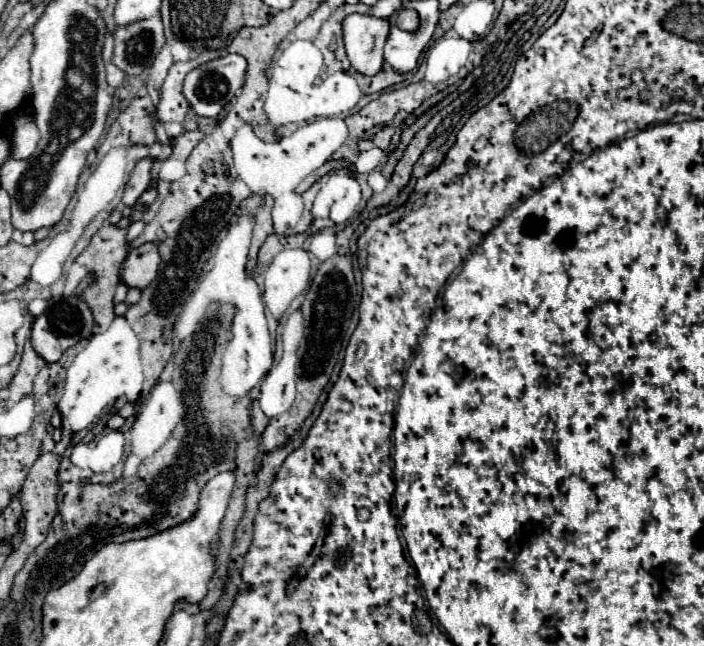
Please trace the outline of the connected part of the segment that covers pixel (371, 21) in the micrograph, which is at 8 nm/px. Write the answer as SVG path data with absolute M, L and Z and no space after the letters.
M355 13L343 21L343 41L347 57L357 73L375 75L381 71L387 33L387 19L377 19L373 15Z

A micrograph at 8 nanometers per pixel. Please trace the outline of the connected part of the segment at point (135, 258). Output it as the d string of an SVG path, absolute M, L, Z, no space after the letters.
M145 243L129 251L127 259L121 265L119 281L125 283L127 287L145 289L155 279L157 267L159 267L157 247L153 247L153 243Z

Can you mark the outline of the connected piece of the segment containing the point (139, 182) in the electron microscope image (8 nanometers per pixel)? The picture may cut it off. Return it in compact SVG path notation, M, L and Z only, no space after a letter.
M145 157L145 159L141 159L137 165L135 165L135 169L133 169L133 173L131 173L131 177L129 177L129 181L127 181L127 187L125 187L125 193L123 193L123 199L121 199L121 203L123 205L127 205L127 207L133 207L135 203L137 203L137 199L141 197L141 193L147 189L147 185L149 185L149 177L151 177L151 157Z

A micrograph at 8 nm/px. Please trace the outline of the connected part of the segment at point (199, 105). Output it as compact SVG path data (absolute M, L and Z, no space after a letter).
M227 55L221 59L213 59L209 63L199 65L185 77L183 85L183 95L191 103L191 109L201 115L201 117L215 117L221 113L221 109L235 97L239 95L243 83L245 83L245 73L247 73L247 59L241 55Z

